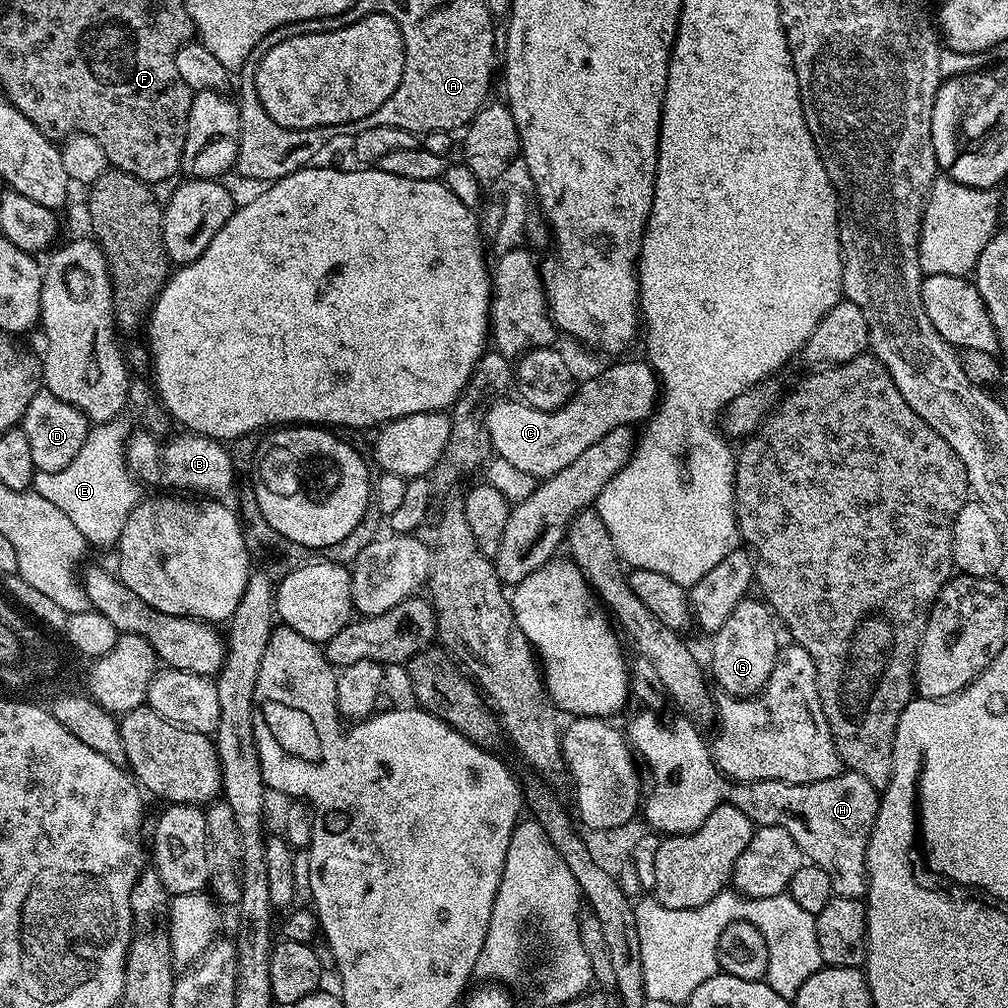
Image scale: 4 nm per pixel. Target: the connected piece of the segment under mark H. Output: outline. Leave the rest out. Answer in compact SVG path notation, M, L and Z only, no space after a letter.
M640 710L640 713L637 714L636 717L633 718L632 721L629 722L628 728L626 727L626 739L635 755L639 757L639 759L642 761L644 759L643 767L646 769L648 767L648 772L650 775L652 775L652 789L647 789L646 795L643 797L642 800L642 816L644 812L643 819L646 821L647 827L649 829L655 830L657 833L660 834L667 834L669 836L681 836L682 834L686 834L687 832L693 832L694 830L698 830L698 826L702 826L702 822L706 822L706 818L710 818L710 814L713 812L715 808L718 806L722 806L723 804L729 804L730 806L734 806L738 810L742 810L742 814L746 814L746 818L750 818L752 820L753 825L765 828L766 826L778 826L782 830L786 830L790 834L790 838L794 838L794 842L798 842L798 846L801 850L803 850L805 857L811 863L818 865L822 870L826 870L826 874L830 874L830 886L832 887L832 894L833 896L845 896L846 898L854 898L855 900L867 897L868 894L868 839L872 836L872 827L874 826L874 822L876 821L876 815L878 814L878 810L880 809L880 796L878 795L878 790L874 786L870 786L870 782L866 782L866 778L862 778L857 774L856 772L850 772L847 770L841 771L839 776L835 776L834 778L826 778L825 780L819 780L818 782L810 782L809 784L791 784L790 782L782 782L781 780L755 780L754 782L750 782L749 784L742 784L739 782L733 782L725 773L717 766L715 760L712 758L712 749L709 747L709 745L706 743L704 744L704 740L702 737L700 737L701 729L697 727L697 725L693 724L691 720L688 719L687 716L680 714L677 715L677 720L672 720L669 722L669 724L663 724L662 721L659 720L660 716L657 715L655 711L649 711L649 710Z

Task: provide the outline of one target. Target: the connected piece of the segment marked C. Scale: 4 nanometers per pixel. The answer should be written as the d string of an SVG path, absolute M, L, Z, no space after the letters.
M643 359L623 360L612 362L609 368L590 377L573 391L563 406L549 412L532 408L516 398L497 402L488 412L492 452L522 470L522 474L547 478L558 474L558 470L566 470L582 450L599 442L602 434L610 434L610 430L618 430L618 426L636 426L647 421L662 396L660 378Z

